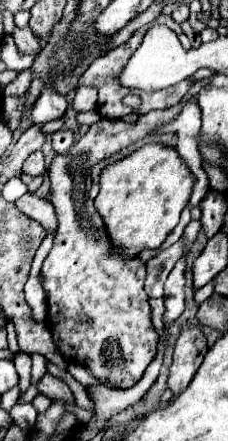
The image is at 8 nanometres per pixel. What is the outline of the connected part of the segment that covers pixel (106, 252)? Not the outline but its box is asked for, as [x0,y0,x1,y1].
[42,95,196,389]

